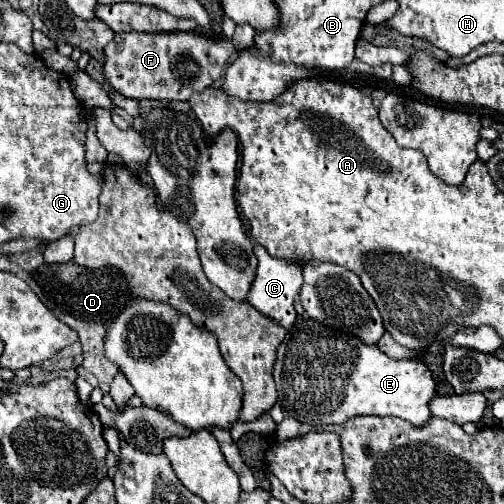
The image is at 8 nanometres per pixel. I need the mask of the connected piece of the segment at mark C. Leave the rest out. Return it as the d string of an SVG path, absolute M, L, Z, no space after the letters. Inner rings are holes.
M254 245L254 253L258 259L258 269L256 269L256 277L252 281L252 287L248 291L246 301L252 303L252 307L256 311L260 311L264 317L276 321L280 327L292 329L292 325L296 321L296 311L294 311L292 303L302 287L302 267L294 261L288 261L288 259L270 257L268 251L262 249L260 245Z

